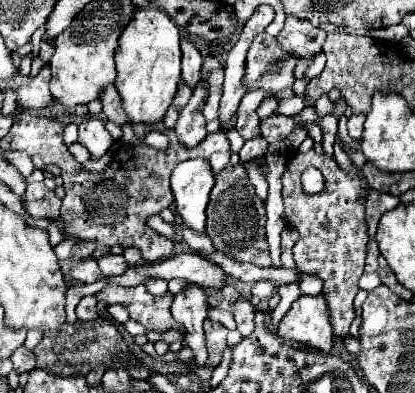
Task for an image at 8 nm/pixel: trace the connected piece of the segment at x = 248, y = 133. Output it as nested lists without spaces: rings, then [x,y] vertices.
[[[292,88],[288,90],[282,90],[278,94],[264,94],[264,90],[254,90],[254,92],[248,92],[248,96],[244,96],[244,100],[240,102],[240,108],[236,112],[236,130],[240,132],[240,136],[244,140],[250,140],[257,136],[260,136],[260,121],[256,110],[260,106],[260,102],[266,98],[266,96],[274,96],[274,98],[292,98],[296,96]]]

